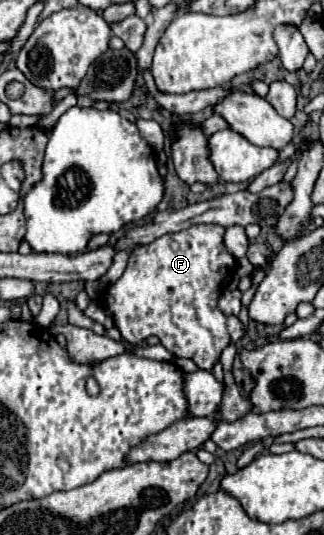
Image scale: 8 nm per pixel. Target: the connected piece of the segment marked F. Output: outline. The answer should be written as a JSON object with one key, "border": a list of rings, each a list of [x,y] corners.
{"border":[[[200,223],[178,233],[162,235],[150,245],[138,247],[130,253],[124,275],[116,283],[112,283],[104,295],[104,303],[110,309],[114,325],[120,329],[124,341],[136,345],[146,337],[156,335],[172,355],[190,357],[200,369],[212,371],[214,363],[220,359],[222,349],[230,343],[226,315],[218,309],[218,297],[230,271],[236,271],[236,259],[224,245],[224,231],[226,229],[222,225]]]}

